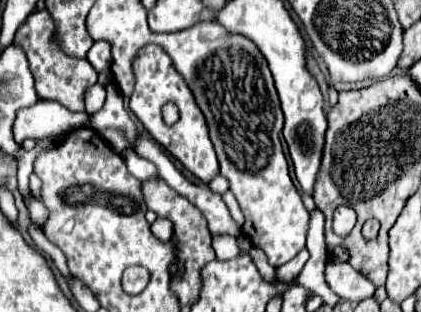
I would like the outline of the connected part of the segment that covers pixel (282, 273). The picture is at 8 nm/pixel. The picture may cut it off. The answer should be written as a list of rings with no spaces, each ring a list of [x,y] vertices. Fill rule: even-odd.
[[[304,248],[304,250],[298,252],[296,258],[292,258],[290,262],[282,264],[282,266],[276,270],[276,272],[278,272],[278,278],[282,278],[282,280],[294,280],[294,276],[298,276],[298,272],[300,272],[302,266],[306,264],[306,260],[308,260],[308,250]]]

